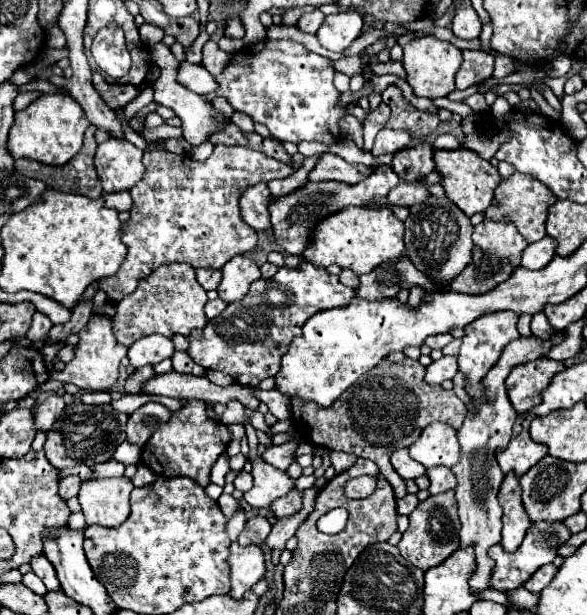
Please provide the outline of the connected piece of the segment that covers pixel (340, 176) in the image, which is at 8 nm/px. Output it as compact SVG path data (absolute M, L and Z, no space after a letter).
M322 153L320 161L310 171L308 179L310 181L340 181L340 183L346 183L346 185L356 185L362 179L366 179L372 171L374 171L374 167L348 163L338 155Z

